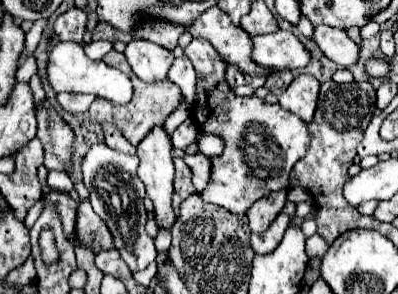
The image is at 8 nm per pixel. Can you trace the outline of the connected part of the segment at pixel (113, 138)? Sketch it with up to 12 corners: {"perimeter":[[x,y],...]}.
{"perimeter":[[103,122],[105,144],[135,154],[135,146],[125,140],[115,124]]}

